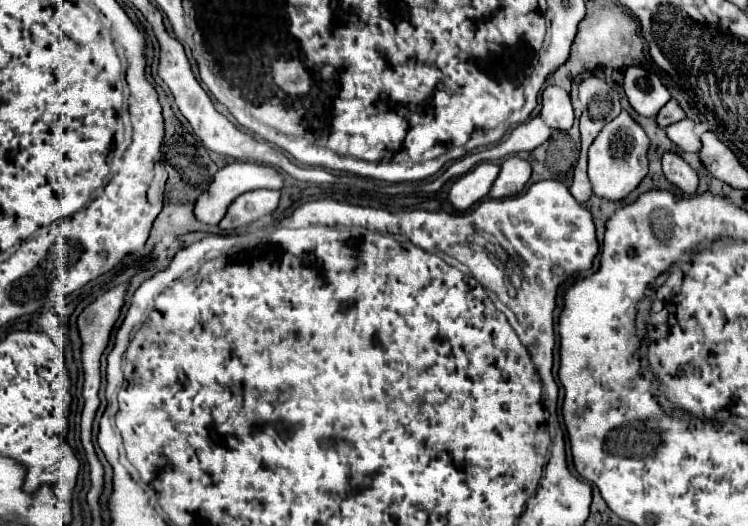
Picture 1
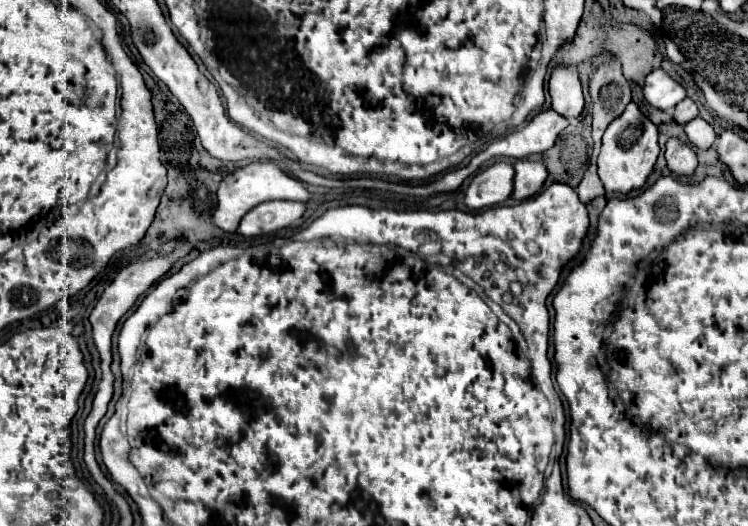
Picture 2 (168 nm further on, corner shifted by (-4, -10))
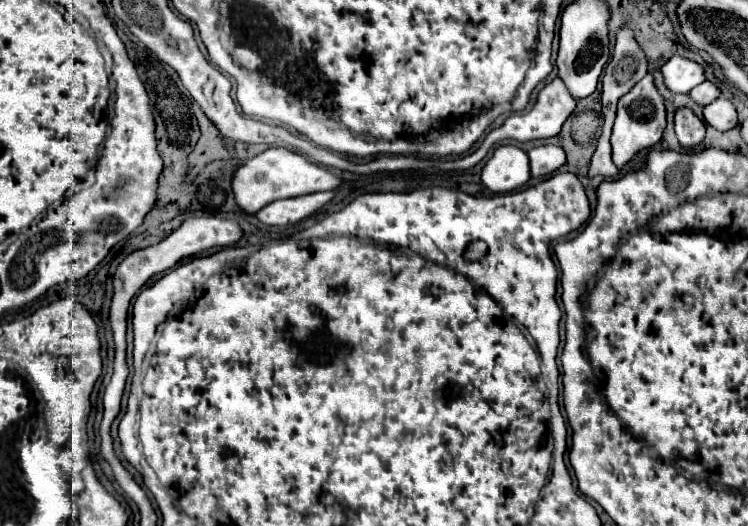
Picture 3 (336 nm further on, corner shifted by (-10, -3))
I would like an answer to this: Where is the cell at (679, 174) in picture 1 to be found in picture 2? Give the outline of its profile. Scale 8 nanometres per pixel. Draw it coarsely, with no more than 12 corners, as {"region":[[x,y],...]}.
{"region":[[676,138],[666,144],[666,162],[676,176],[692,176],[694,150]]}

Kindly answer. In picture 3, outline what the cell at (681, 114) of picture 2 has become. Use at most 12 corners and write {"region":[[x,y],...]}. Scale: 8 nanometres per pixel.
{"region":[[712,81],[696,85],[690,91],[698,105],[706,107],[720,95]]}

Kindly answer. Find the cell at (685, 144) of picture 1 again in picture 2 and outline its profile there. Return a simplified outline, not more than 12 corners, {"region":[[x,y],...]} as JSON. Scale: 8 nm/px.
{"region":[[694,118],[684,126],[688,142],[700,150],[712,148],[712,126]]}

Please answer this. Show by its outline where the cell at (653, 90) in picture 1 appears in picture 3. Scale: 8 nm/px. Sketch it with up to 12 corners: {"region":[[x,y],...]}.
{"region":[[674,55],[662,67],[674,93],[690,93],[702,83],[704,67]]}

